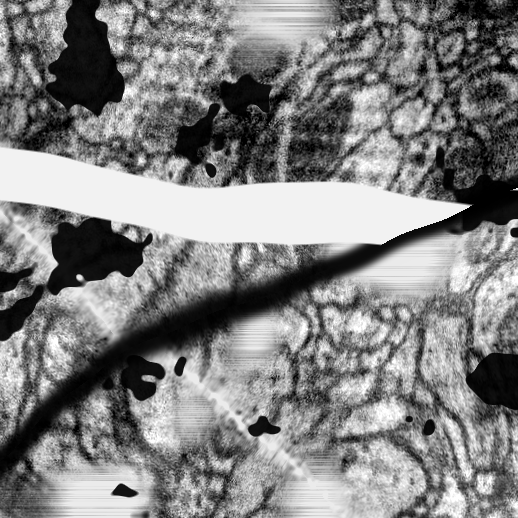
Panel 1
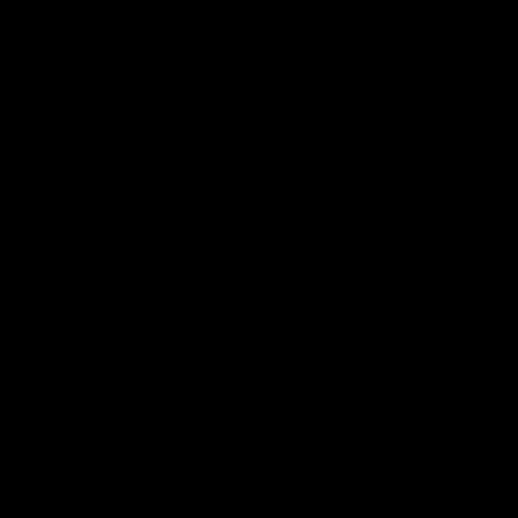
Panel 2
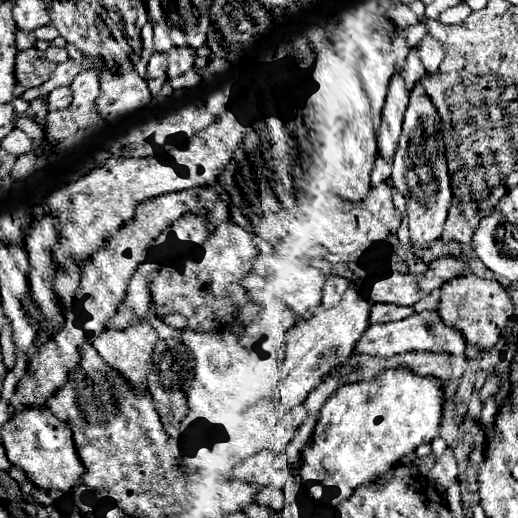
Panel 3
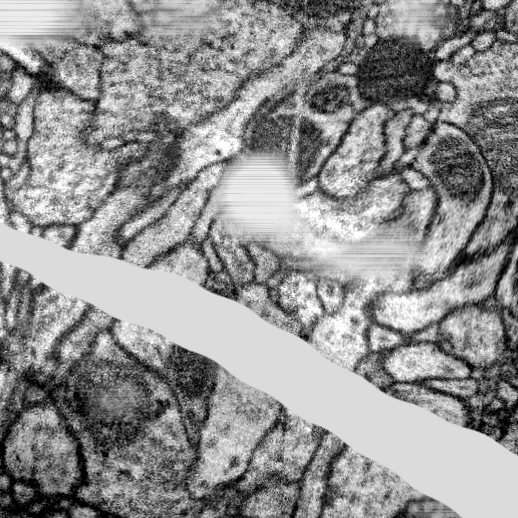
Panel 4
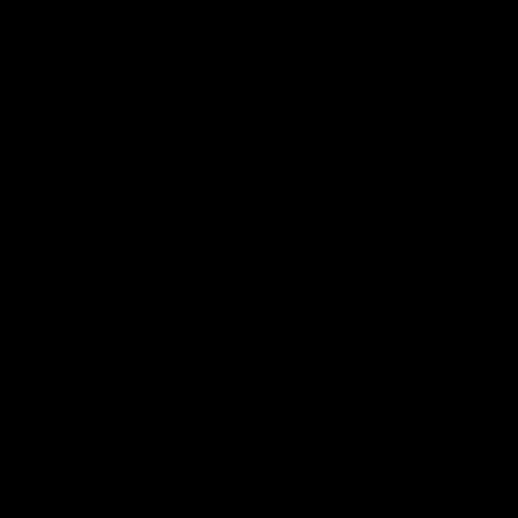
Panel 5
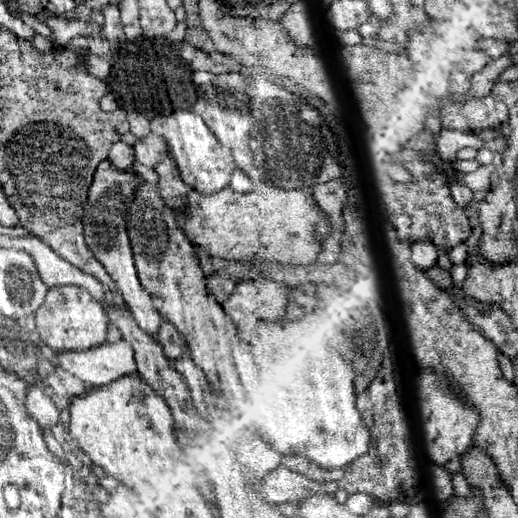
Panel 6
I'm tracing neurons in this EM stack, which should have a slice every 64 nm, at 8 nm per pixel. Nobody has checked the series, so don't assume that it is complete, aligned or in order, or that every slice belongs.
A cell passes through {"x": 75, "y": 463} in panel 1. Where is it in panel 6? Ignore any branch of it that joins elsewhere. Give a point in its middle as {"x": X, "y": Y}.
{"x": 432, "y": 419}

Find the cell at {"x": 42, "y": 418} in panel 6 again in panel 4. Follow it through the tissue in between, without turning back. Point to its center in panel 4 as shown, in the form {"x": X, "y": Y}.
{"x": 509, "y": 394}

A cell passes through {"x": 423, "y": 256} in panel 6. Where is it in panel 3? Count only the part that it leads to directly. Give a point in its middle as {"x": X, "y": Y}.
{"x": 13, "y": 273}

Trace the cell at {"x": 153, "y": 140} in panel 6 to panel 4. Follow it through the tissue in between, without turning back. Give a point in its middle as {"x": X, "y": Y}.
{"x": 417, "y": 132}

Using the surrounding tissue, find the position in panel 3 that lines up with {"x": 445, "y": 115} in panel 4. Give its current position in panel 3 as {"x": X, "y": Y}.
{"x": 419, "y": 88}

